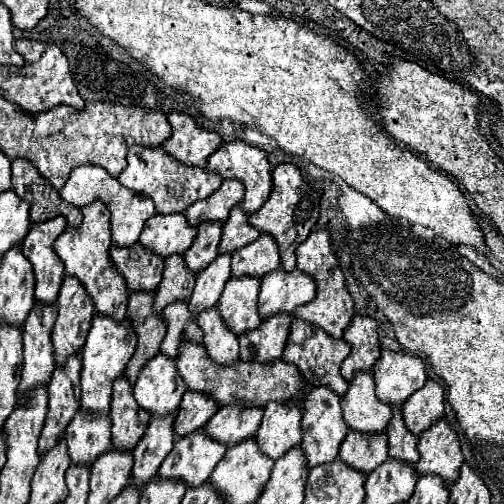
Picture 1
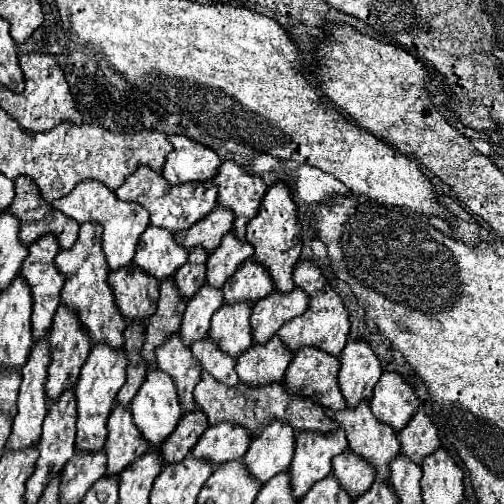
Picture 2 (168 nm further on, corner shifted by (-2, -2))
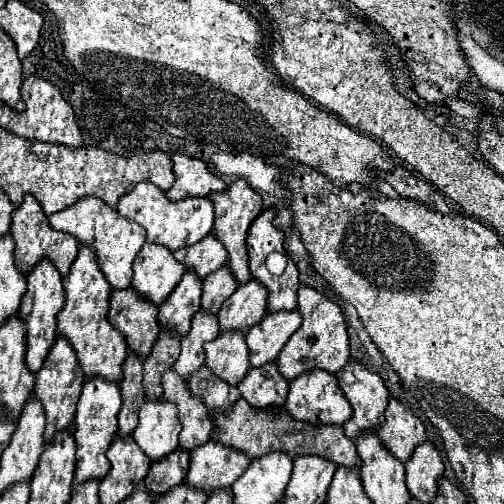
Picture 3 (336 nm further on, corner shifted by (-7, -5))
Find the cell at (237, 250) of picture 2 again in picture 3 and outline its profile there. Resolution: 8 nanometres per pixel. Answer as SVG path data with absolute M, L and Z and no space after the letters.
M227 266L219 268L215 274L209 274L209 278L203 282L201 310L217 314L223 300L227 300L235 292L235 288L237 288L237 282Z

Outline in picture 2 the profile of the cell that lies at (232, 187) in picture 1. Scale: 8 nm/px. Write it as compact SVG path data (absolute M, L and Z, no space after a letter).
M214 207L206 219L200 219L194 223L194 227L188 227L186 231L176 233L176 241L182 243L186 249L192 249L196 245L202 245L206 251L214 251L226 231L232 229L234 213L228 207Z

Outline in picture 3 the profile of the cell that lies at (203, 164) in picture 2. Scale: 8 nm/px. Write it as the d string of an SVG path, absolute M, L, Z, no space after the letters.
M173 154L173 174L175 184L167 192L167 198L171 202L183 200L187 196L209 196L211 192L223 192L227 184L215 176L199 158L189 158L185 154Z

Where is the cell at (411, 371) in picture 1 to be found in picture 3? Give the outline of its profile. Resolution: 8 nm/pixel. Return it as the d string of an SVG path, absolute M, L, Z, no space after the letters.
M395 398L389 400L385 410L387 422L377 428L377 438L383 446L401 462L411 458L413 450L425 440L425 428L417 416L413 416L401 402Z

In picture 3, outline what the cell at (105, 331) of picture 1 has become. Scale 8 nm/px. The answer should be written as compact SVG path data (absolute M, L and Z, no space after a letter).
M91 378L85 382L79 404L77 404L77 414L75 414L75 442L79 446L77 454L77 466L75 466L75 486L79 482L87 480L101 480L109 472L109 460L105 456L107 448L111 446L115 434L117 434L117 414L121 410L121 392L119 384L107 382L103 378Z

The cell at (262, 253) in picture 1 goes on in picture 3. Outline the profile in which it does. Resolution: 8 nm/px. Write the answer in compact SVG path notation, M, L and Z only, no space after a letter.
M257 280L239 286L221 306L217 320L221 332L247 332L263 320L267 308L267 290Z

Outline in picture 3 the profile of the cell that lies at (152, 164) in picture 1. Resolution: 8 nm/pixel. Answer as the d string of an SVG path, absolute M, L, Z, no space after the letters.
M147 182L137 184L129 194L125 194L119 200L117 212L123 218L143 226L147 232L149 244L165 246L171 252L197 244L213 230L213 206L211 206L209 198L185 198L181 202L171 202L171 200L167 200L163 190L159 190L157 186L147 184Z

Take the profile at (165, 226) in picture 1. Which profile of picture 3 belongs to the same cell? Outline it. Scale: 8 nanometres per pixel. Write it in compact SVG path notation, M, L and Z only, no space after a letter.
M145 244L133 260L133 288L141 298L161 304L185 274L185 266L179 264L173 254L163 246Z

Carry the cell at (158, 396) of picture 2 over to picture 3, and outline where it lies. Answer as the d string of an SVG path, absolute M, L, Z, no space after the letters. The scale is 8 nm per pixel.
M165 400L143 402L139 410L139 426L133 432L137 446L153 460L163 460L177 450L177 436L181 422L177 418L177 406Z

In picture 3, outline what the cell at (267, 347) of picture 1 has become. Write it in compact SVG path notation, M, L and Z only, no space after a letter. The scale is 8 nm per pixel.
M265 364L261 368L251 368L243 382L237 384L241 398L245 398L253 408L281 408L287 400L289 384L277 370L277 364Z

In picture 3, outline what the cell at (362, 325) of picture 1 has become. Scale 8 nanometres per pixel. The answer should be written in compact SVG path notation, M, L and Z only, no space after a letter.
M347 362L347 366L337 374L337 382L353 408L351 420L343 424L345 436L355 440L357 434L379 428L389 402L389 392L381 376L357 362Z

